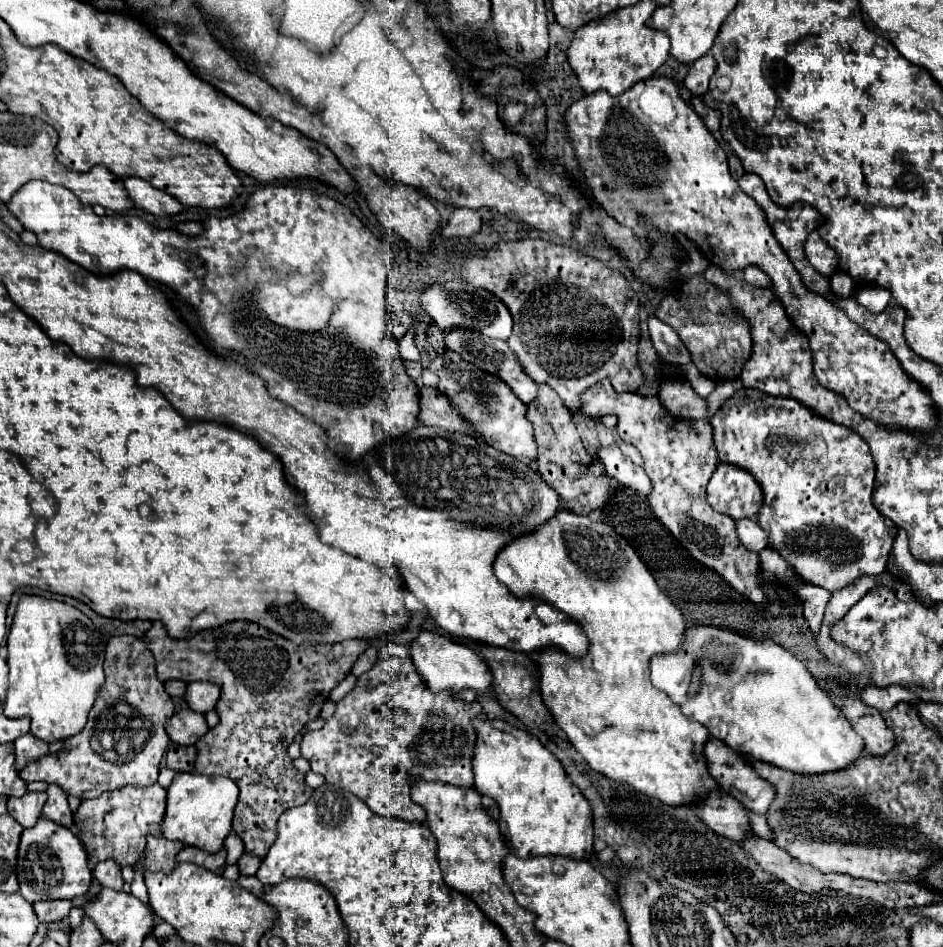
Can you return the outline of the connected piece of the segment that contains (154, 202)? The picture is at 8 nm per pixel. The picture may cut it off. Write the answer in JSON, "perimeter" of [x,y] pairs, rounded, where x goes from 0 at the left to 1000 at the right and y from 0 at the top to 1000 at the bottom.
{"perimeter":[[[134,187],[129,193],[131,193],[131,200],[134,200],[138,212],[146,221],[153,221],[161,227],[185,227],[185,225],[193,223],[193,216],[185,208],[161,197],[159,193],[155,193],[148,187]]]}

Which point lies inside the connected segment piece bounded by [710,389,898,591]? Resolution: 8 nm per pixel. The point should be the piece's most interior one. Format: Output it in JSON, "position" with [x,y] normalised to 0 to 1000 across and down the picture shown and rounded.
{"position":[866,504]}

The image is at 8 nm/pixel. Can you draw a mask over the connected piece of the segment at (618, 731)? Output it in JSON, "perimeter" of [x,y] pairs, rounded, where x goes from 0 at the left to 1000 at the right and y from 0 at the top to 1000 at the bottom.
{"perimeter":[[[594,537],[568,561],[556,563],[532,578],[524,590],[524,607],[547,630],[575,633],[587,639],[604,649],[621,668],[626,683],[619,694],[598,692],[592,683],[579,683],[571,687],[571,706],[577,744],[630,814],[651,825],[666,827],[674,835],[687,835],[689,842],[708,850],[732,850],[759,831],[757,823],[751,820],[744,797],[744,789],[751,780],[749,768],[727,759],[710,736],[689,721],[689,694],[719,685],[727,664],[725,652],[700,624],[685,597],[662,567],[638,550],[628,550],[624,544]]]}

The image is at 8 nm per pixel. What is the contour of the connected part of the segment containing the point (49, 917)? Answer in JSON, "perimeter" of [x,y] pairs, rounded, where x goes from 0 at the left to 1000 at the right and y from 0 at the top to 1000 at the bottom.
{"perimeter":[[[59,949],[59,951],[40,951],[36,954],[36,962],[45,975],[62,973],[72,968],[72,962],[76,958],[74,949]]]}

